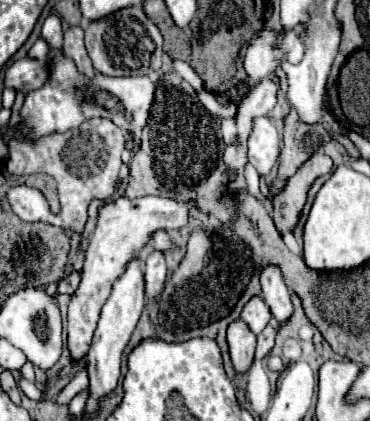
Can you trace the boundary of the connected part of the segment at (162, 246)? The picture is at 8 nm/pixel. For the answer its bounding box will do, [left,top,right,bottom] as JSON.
[153,230,174,252]

